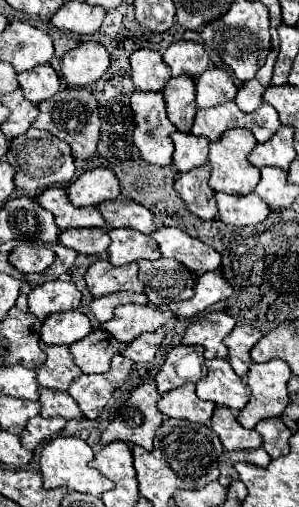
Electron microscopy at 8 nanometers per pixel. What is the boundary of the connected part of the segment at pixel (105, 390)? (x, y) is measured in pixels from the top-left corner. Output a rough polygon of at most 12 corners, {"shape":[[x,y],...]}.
{"shape":[[122,355],[102,375],[80,375],[68,393],[84,417],[98,419],[132,375]]}

